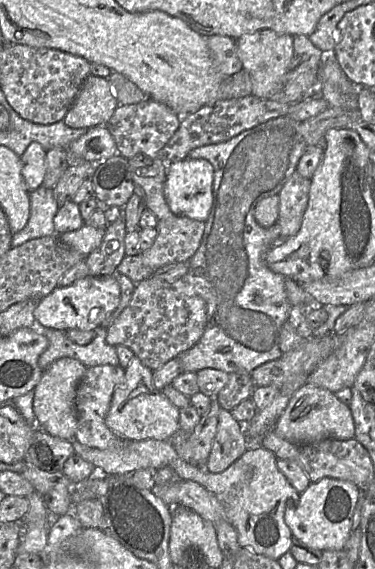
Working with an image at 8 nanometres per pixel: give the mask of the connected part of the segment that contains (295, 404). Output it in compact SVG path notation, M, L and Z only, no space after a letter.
M304 384L293 394L273 431L297 445L312 444L327 438L349 440L355 435L354 420L349 406L329 390L310 384Z

